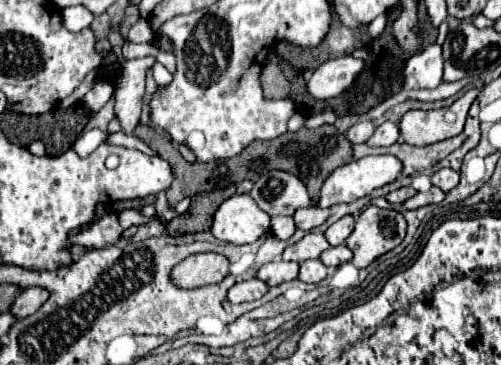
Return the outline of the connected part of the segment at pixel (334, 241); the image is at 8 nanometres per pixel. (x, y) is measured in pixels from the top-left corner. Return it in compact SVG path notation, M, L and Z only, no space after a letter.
M345 215L325 231L325 237L327 237L329 245L335 247L335 245L345 243L345 239L351 235L351 231L353 231L353 217Z

